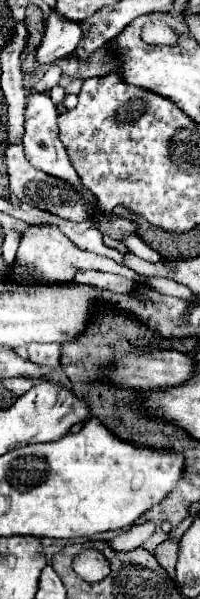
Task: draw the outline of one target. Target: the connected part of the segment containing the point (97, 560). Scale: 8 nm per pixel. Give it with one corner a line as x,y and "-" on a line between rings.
86,548
80,554
76,554
72,568
74,568
76,576
86,582
100,582
104,576
110,574
108,560
96,548

